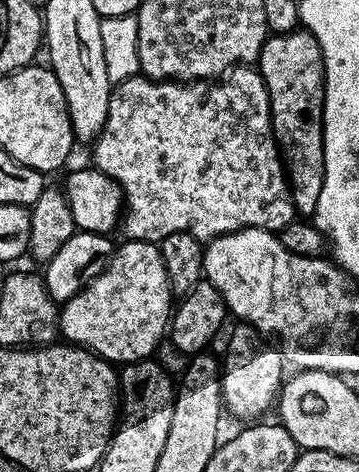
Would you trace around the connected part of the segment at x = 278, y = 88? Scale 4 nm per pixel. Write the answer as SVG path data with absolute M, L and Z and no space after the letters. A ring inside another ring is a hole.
M304 29L288 31L282 35L276 33L270 34L269 38L265 40L265 44L261 50L259 70L263 81L267 85L269 104L271 105L271 113L273 114L273 136L277 139L277 145L285 164L285 173L289 181L289 192L293 198L293 210L298 216L311 217L319 205L319 193L323 193L323 177L325 176L325 129L323 126L323 116L325 113L325 58L321 52L319 41L310 31Z

